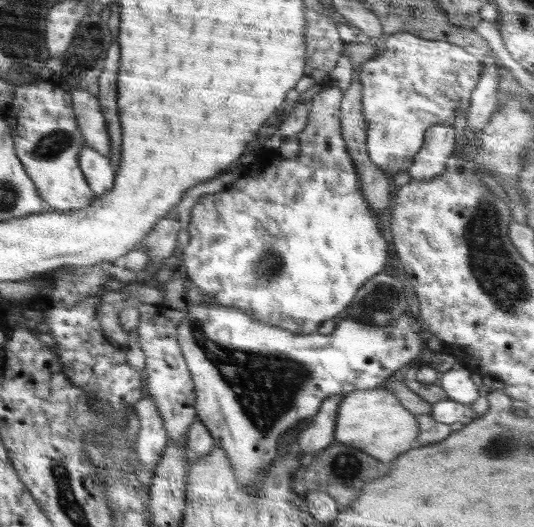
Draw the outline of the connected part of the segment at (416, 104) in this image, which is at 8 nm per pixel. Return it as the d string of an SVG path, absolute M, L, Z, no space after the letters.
M400 32L386 36L386 49L359 66L362 82L362 116L366 118L366 148L368 157L378 168L393 177L412 165L416 152L422 149L426 129L438 123L453 125L458 111L470 105L470 93L478 83L480 63L462 47L446 41L424 41L412 33Z

